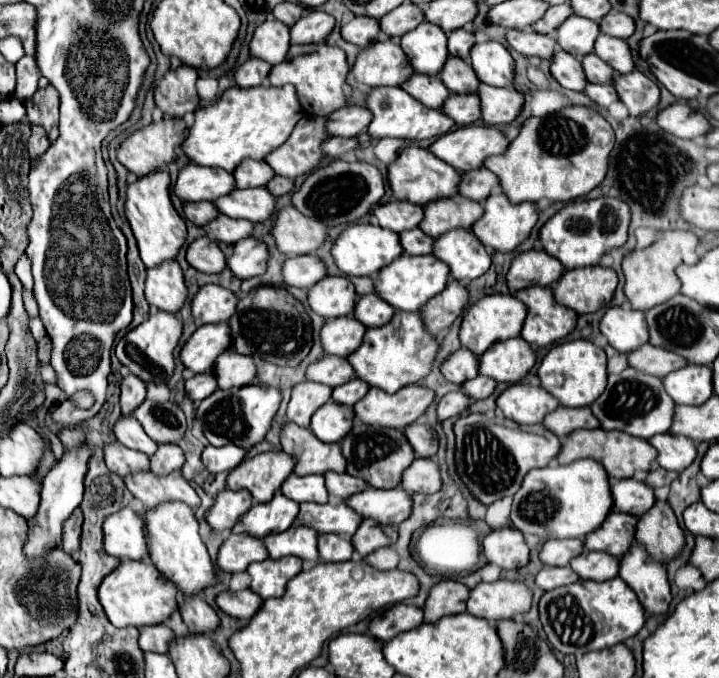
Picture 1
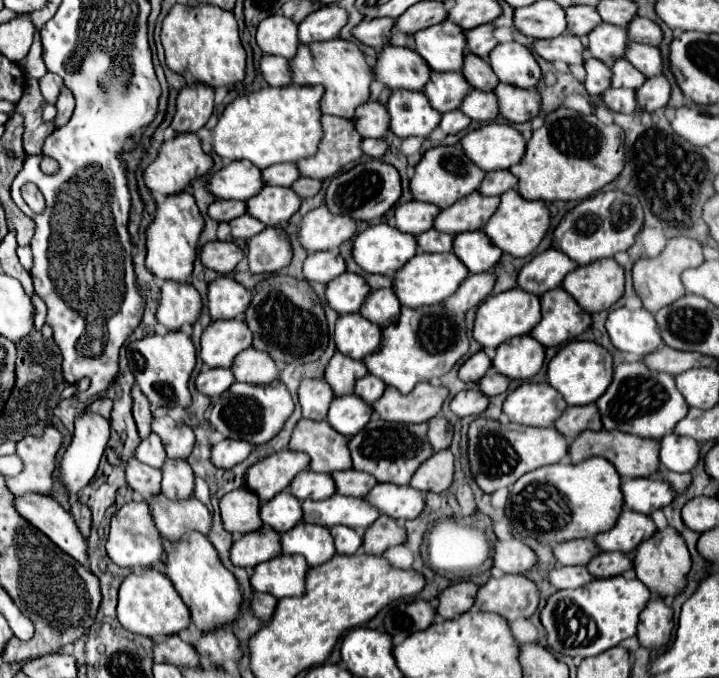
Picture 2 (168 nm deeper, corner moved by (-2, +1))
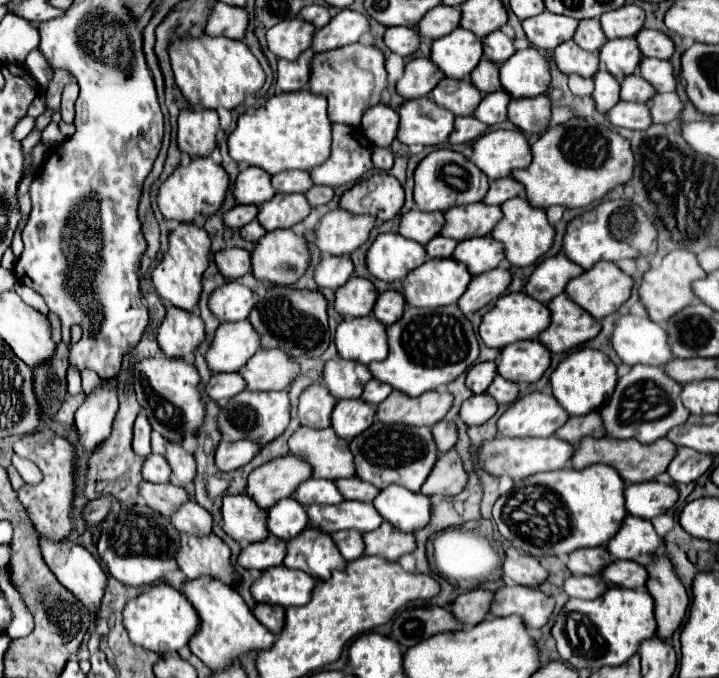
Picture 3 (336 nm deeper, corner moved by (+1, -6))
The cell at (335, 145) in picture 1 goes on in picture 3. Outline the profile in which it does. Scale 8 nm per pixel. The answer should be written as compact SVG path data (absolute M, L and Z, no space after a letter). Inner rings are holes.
M373 148L373 166L377 170L389 170L393 166L393 152L389 148Z

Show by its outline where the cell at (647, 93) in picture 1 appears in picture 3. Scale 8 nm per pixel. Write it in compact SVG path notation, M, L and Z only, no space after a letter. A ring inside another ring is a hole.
M667 92L667 94L655 94L649 100L649 112L653 122L661 122L667 124L675 118L679 118L683 108L683 102L679 100L679 96L675 92Z

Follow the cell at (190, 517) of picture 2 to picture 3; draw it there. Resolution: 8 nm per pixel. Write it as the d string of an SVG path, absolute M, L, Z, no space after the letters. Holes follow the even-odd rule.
M181 532L177 564L187 578L213 576L221 578L221 582L225 584L233 584L235 574L229 556L231 556L229 546L217 534L199 536Z

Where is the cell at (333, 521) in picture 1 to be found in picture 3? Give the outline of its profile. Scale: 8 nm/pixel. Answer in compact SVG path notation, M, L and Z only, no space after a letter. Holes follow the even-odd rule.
M347 500L337 506L311 504L307 508L307 514L309 514L309 526L327 534L347 528L359 532L371 532L383 522L381 514L373 508L373 504L347 502Z

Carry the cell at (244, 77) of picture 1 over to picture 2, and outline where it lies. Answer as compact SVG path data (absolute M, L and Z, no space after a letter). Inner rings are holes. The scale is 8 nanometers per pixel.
M264 55L260 61L260 73L272 87L284 87L292 83L290 61L276 55Z

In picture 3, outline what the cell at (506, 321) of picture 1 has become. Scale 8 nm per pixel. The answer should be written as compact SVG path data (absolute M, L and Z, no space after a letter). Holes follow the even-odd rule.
M525 292L503 294L495 302L495 306L483 316L481 326L479 326L479 336L489 348L501 350L507 344L513 344L513 342L519 342L519 340L527 340L527 338L537 338L537 334L541 334L543 328L549 326L549 320L551 320L549 308L545 304L533 300Z

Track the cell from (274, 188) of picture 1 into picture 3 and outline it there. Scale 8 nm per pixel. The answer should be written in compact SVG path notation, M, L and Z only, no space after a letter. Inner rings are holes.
M311 186L305 194L307 202L315 208L315 206L321 206L321 204L327 204L331 198L333 198L333 188L331 186Z

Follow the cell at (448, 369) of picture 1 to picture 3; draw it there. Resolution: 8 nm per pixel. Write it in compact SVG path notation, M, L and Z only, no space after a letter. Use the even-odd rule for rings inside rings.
M481 362L471 366L467 372L467 388L473 390L473 394L483 394L495 378L495 370L495 362Z

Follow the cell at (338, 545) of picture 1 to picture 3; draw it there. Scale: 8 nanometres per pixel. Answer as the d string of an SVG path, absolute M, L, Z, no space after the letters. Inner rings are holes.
M339 530L339 532L333 532L331 534L335 546L339 548L341 556L351 562L351 560L357 560L359 556L363 556L363 538L361 538L361 532L357 530Z

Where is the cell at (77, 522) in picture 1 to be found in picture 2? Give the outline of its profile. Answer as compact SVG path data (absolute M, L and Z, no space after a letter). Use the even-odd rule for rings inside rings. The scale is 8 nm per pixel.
M76 501L72 505L72 511L70 513L72 513L78 529L84 533L84 537L88 537L90 535L90 527L92 527L92 513L90 513L90 509L84 503Z

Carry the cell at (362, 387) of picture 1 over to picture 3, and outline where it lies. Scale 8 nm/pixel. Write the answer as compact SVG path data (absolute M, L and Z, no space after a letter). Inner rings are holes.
M369 380L367 384L365 384L365 388L363 388L363 400L365 402L369 402L369 404L379 404L379 402L383 402L389 394L391 394L391 386L389 384L383 384L383 382L379 382L379 380Z

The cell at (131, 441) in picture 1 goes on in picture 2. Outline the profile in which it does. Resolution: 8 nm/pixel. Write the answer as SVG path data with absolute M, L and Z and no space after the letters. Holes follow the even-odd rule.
M152 433L148 439L144 439L138 449L136 449L136 459L150 465L150 467L156 467L160 469L166 461L166 453L164 453L164 447L162 447L162 441L156 433Z

